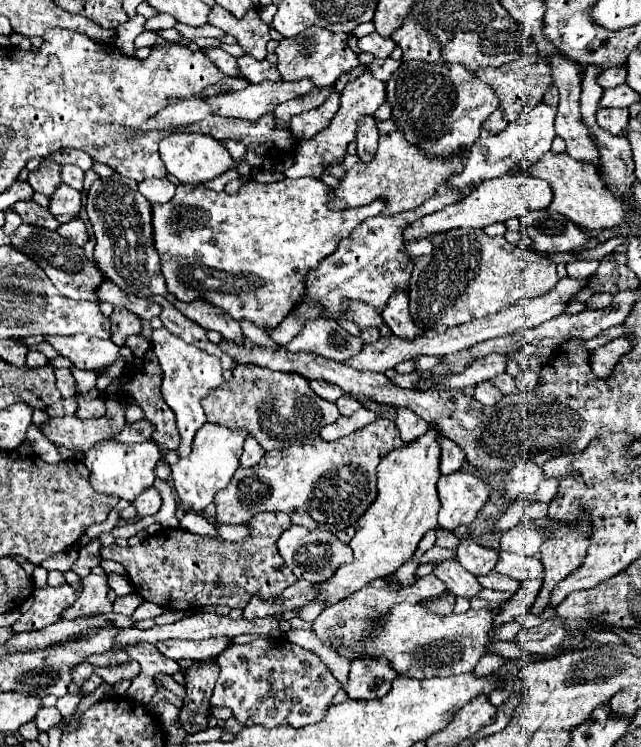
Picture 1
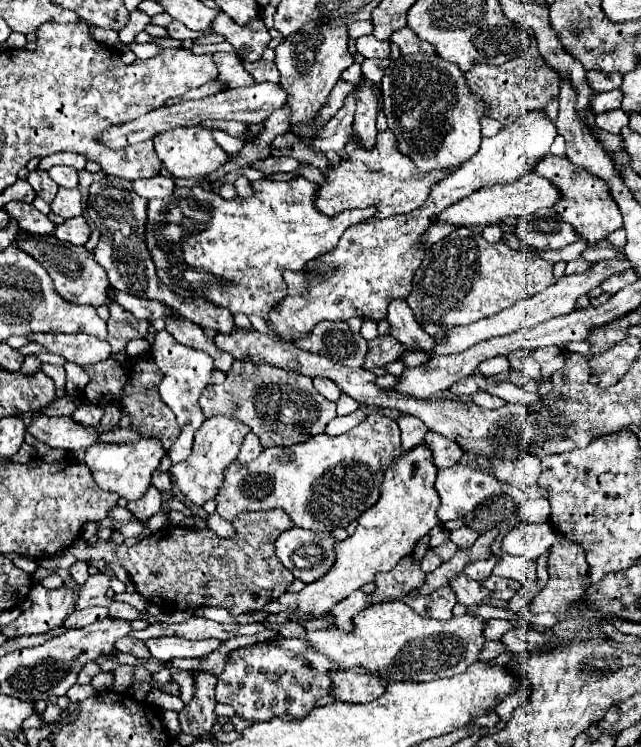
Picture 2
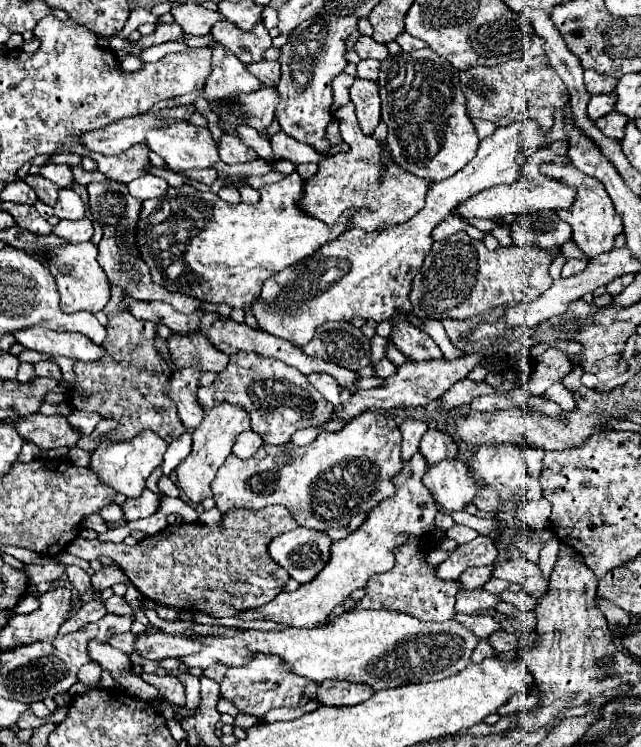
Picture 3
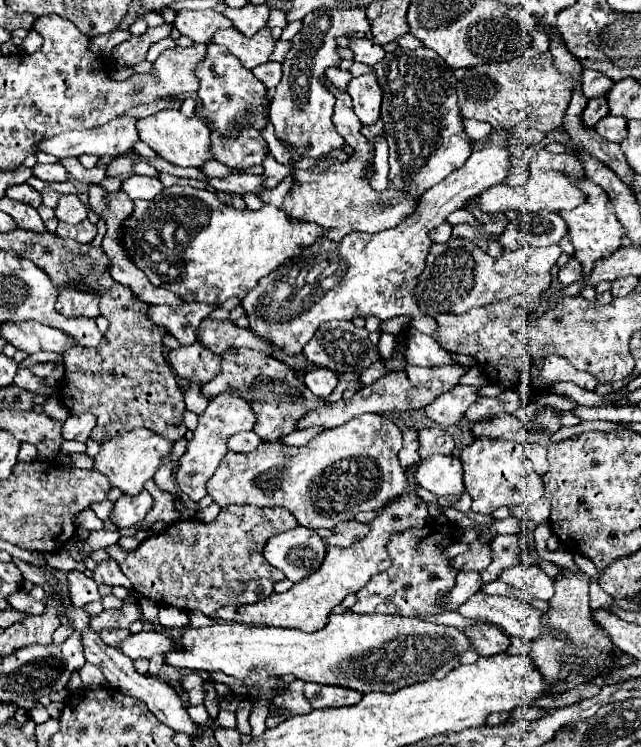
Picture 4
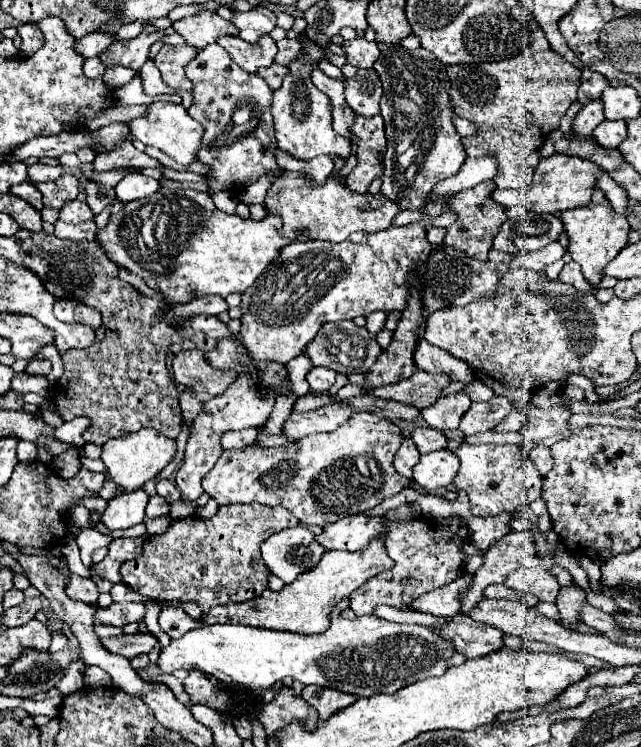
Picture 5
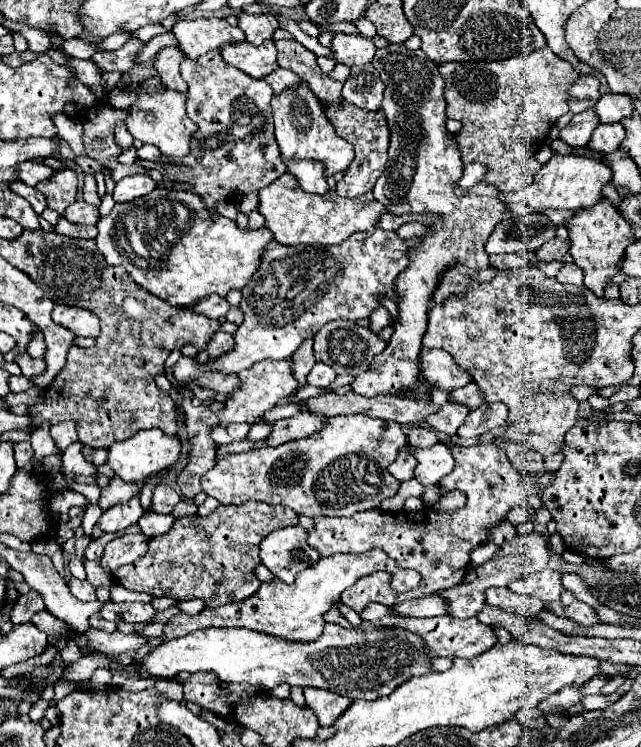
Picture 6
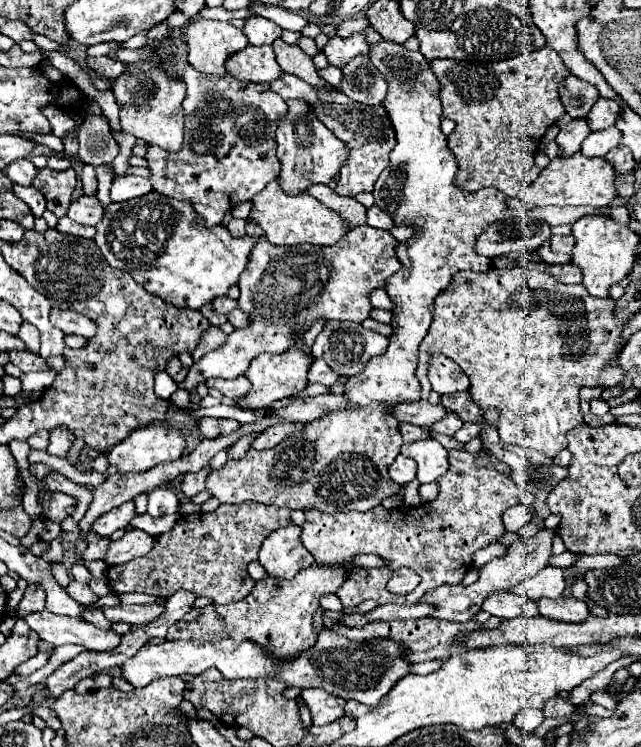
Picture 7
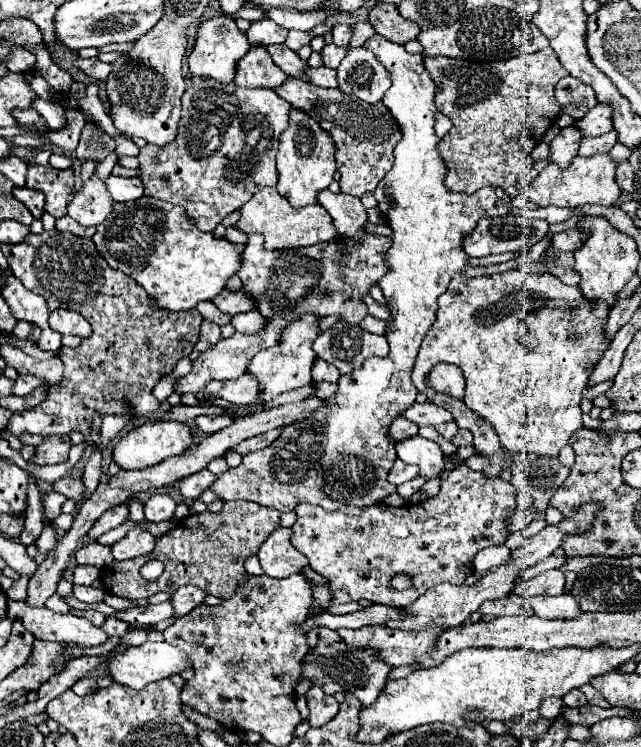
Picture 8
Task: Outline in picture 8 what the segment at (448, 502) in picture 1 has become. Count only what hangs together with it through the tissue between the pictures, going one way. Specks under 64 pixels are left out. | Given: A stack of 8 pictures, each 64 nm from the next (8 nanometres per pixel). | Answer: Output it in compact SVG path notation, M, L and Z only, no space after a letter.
M410 436L402 442L396 442L396 456L406 464L416 464L422 476L434 478L444 468L444 456L432 440L422 436Z

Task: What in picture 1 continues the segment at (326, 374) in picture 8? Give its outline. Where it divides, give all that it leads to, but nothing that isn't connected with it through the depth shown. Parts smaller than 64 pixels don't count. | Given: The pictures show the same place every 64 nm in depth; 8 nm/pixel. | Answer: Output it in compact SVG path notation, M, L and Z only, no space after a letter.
M310 380L310 386L312 386L312 390L320 396L320 398L324 398L324 400L328 400L328 402L336 402L344 392L340 390L340 386L336 386L336 384L332 384L332 382L326 382L326 380Z

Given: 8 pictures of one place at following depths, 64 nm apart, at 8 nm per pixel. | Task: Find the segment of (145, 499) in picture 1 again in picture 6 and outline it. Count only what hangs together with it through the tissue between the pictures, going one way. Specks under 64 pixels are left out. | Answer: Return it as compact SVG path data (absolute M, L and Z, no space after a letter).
M136 496L136 498L130 498L128 502L122 502L120 506L112 506L112 510L106 510L98 520L98 528L102 532L120 532L120 530L136 524L142 514L144 512L142 512L140 500Z

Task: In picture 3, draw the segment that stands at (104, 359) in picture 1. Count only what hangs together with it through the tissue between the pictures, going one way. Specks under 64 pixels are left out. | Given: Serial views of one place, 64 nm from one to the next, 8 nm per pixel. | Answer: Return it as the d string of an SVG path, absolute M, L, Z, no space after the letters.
M22 328L12 332L16 342L26 350L36 350L48 356L66 356L72 360L94 362L106 354L102 346L92 346L82 334L54 332L46 328Z

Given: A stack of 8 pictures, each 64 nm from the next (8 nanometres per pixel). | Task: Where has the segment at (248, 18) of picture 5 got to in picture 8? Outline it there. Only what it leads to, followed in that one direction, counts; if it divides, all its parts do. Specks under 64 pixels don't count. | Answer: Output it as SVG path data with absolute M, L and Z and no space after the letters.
M258 20L252 22L246 36L252 44L282 44L288 36L288 30L278 26L274 20Z

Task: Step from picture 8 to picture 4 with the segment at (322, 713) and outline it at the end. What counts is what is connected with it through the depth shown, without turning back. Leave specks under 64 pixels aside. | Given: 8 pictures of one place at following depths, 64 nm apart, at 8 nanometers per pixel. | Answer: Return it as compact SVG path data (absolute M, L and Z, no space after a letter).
M306 684L304 696L316 710L352 706L362 700L362 694L356 690L344 690L340 686L320 686L320 684Z

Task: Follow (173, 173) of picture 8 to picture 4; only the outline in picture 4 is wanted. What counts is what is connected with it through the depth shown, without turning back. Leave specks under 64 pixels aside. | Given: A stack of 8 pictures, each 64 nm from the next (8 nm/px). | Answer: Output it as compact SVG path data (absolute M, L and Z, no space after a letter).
M210 42L206 56L196 66L196 76L200 80L198 98L200 106L196 108L196 116L208 124L214 124L210 132L212 158L220 164L244 172L268 156L268 144L262 138L262 128L268 124L268 90L266 86L254 78L250 70L240 66L236 56L228 54L224 46Z

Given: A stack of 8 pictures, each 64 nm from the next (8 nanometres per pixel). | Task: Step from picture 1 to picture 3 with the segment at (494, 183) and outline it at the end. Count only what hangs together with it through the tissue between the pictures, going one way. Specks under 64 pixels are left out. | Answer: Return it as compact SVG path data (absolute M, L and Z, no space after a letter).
M538 170L536 178L522 176L522 180L516 180L510 186L492 186L484 192L472 196L464 204L460 204L456 212L464 218L492 220L496 216L506 216L506 214L534 214L540 210L566 210L574 204L574 200L576 200L576 188L566 186L564 182L554 180L554 178L550 178Z

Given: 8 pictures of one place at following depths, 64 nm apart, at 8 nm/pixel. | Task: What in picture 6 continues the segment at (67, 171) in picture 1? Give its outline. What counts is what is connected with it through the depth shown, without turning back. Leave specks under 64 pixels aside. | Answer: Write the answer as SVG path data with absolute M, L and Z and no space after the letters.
M22 162L18 164L18 180L28 184L28 186L36 186L40 180L52 176L52 168L48 168L46 164L36 164L36 162Z

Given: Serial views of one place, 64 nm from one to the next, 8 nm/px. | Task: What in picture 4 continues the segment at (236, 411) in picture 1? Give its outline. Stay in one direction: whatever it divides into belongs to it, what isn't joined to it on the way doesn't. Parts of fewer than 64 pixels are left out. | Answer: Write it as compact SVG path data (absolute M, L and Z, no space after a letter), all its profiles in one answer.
M232 346L220 358L222 358L222 372L218 374L216 380L212 380L208 386L202 388L202 394L206 398L214 398L216 394L220 394L228 388L240 390L256 412L258 422L254 426L254 432L264 442L276 442L278 438L290 434L292 426L296 426L296 418L300 418L300 414L306 414L308 410L314 410L324 404L302 382L296 380L294 370L288 364L284 364L272 356L264 356L258 350Z

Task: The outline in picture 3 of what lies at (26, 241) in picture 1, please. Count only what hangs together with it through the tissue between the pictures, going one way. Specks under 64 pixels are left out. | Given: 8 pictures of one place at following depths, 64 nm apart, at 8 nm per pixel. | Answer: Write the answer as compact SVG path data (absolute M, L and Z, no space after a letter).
M92 242L86 244L68 244L64 248L58 248L58 254L50 252L48 258L42 260L42 264L52 272L58 292L60 292L60 308L68 314L86 310L86 312L100 312L108 302L108 278L104 278L104 270L100 270L100 264L96 260L98 246Z

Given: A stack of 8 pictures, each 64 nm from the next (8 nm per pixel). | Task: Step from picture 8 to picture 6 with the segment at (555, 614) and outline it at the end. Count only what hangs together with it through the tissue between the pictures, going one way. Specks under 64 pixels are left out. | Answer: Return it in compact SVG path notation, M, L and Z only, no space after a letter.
M556 600L556 602L546 602L544 608L550 610L550 612L554 612L556 616L568 618L568 620L572 620L572 622L576 622L576 624L582 624L582 626L600 624L600 618L596 616L596 612L594 612L588 604L584 604L584 602L580 602L580 600L574 600L570 606L564 606L560 600Z

